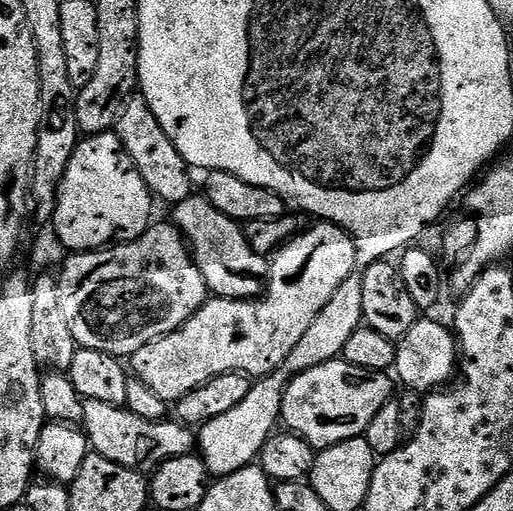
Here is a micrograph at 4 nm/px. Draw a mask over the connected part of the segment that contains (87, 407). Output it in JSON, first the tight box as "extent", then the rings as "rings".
{"extent":[81,399,197,471],"rings":[[[101,399],[84,400],[81,428],[87,434],[87,444],[94,453],[113,463],[121,463],[121,467],[140,471],[154,470],[155,466],[169,459],[192,452],[197,445],[196,434],[178,420],[141,419],[141,415],[133,415],[133,411],[124,406],[101,403]]]}

